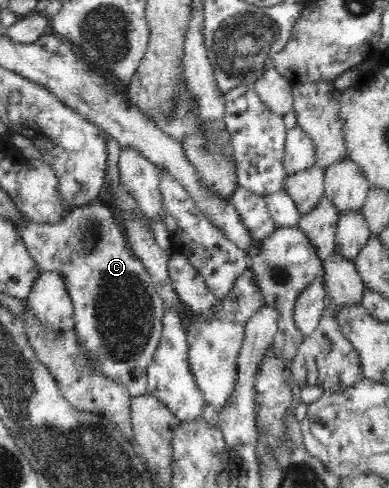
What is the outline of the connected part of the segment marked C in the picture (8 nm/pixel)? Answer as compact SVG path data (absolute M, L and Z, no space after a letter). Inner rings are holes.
M90 203L69 208L66 215L54 224L28 220L18 227L17 232L38 267L60 272L64 276L64 284L74 306L74 330L87 350L84 356L92 360L92 364L100 368L104 376L123 385L131 397L146 394L148 365L152 363L160 345L165 307L152 283L151 275L126 247L116 212L110 206Z

